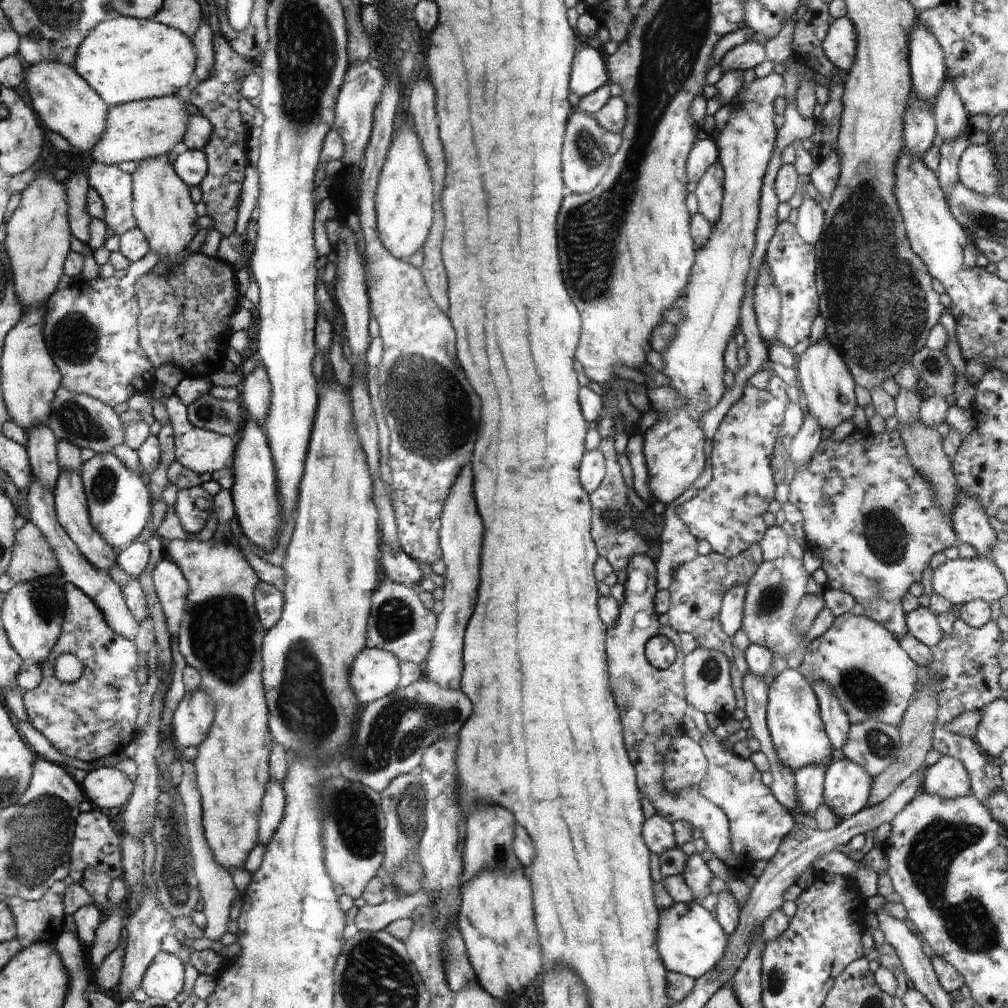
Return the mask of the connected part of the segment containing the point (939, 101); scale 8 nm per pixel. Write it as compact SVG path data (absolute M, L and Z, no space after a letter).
M946 79L938 98L934 102L932 114L939 134L944 142L952 142L954 138L960 138L968 128L967 120L970 118L962 106L962 100L952 84L952 80Z

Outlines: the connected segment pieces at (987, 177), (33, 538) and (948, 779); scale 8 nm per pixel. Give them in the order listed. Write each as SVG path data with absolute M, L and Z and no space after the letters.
M969 145L958 162L959 182L970 192L992 196L999 193L999 176L990 145Z
M31 522L18 530L14 544L14 557L10 560L8 576L15 583L32 581L40 576L59 576L61 573L46 538Z
M944 754L936 764L928 767L923 789L942 799L971 795L971 783L966 768L960 760L949 754Z

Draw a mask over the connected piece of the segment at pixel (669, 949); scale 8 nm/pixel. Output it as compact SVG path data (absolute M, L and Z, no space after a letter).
M697 901L688 903L675 903L662 910L660 913L660 927L658 928L658 953L661 954L661 960L665 964L665 968L669 971L684 974L694 980L698 980L700 976L714 971L714 968L721 963L722 956L726 954L729 948L728 934L721 928L720 922L717 918L712 916L711 912L706 910Z

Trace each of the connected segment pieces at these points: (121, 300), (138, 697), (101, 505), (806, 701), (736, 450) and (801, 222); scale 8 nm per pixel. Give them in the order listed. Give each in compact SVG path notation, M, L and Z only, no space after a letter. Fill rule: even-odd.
M150 249L144 258L130 264L126 277L122 279L114 276L111 278L97 277L92 281L79 278L74 280L68 288L54 292L44 303L43 338L52 361L60 370L62 376L60 387L64 386L68 390L86 394L108 404L112 409L114 406L127 403L135 394L144 395L154 388L155 369L143 354L140 330L137 328L136 281L137 277L149 273L158 263L158 254Z
M66 582L65 598L67 608L60 640L54 644L48 658L38 664L42 671L42 680L34 690L24 690L23 704L28 714L28 722L50 741L55 751L92 763L110 754L121 754L129 744L134 744L140 734L138 716L142 716L142 684L138 684L138 672L141 671L142 656L132 640L118 635L108 626L98 606L76 586ZM64 653L74 654L84 666L84 674L77 682L60 682L55 676L56 658Z
M113 453L96 454L83 464L80 474L84 485L93 526L112 549L129 546L150 520L150 494L142 478L126 468Z
M787 669L770 684L767 701L767 728L778 758L792 771L802 770L814 764L830 764L832 746L820 720L818 700L813 686L797 670Z
M775 371L764 389L746 384L740 400L728 410L720 427L714 432L710 484L698 490L692 500L674 508L676 516L686 524L694 538L708 541L713 552L727 558L742 555L754 544L759 544L768 530L764 514L774 500L776 488L772 480L770 458L790 402L787 387L787 383Z
M805 196L794 220L797 232L806 244L818 243L825 231L825 211L814 198Z

